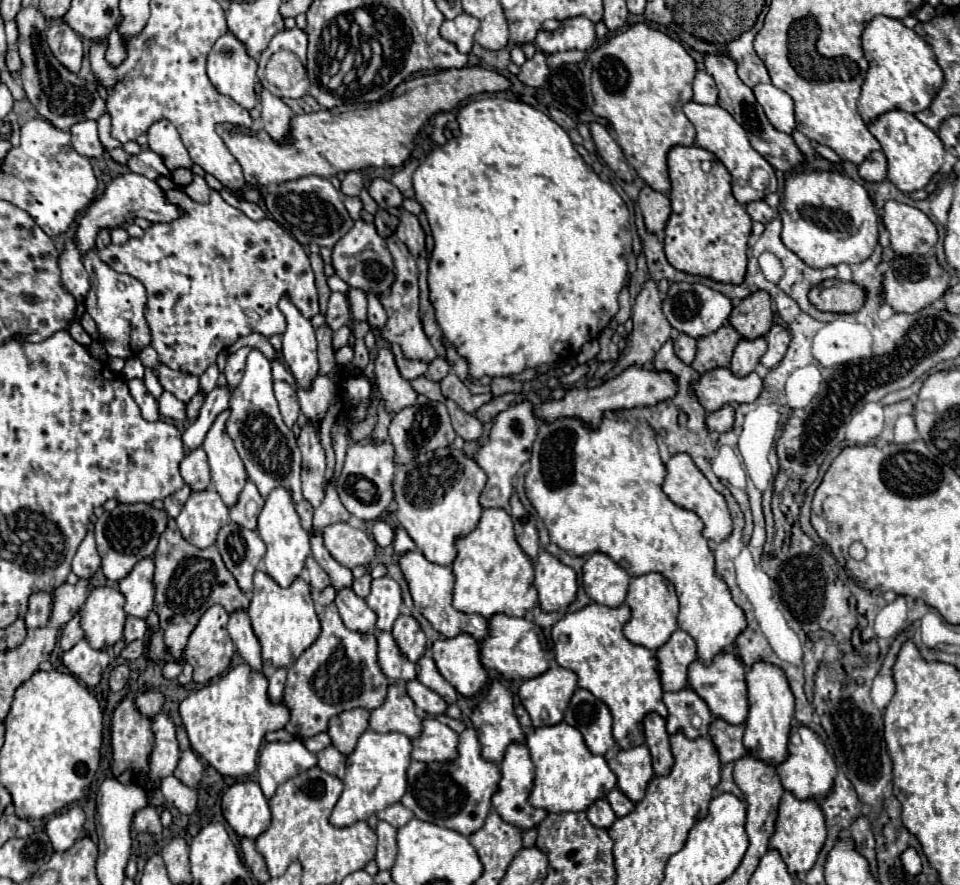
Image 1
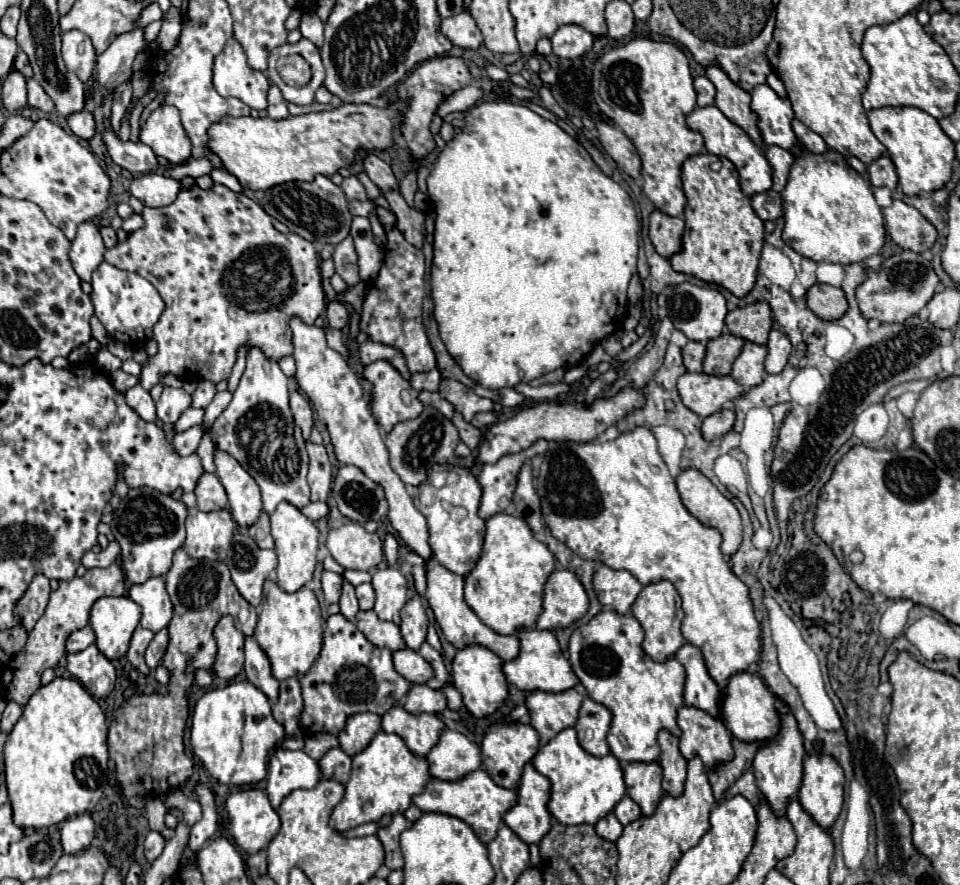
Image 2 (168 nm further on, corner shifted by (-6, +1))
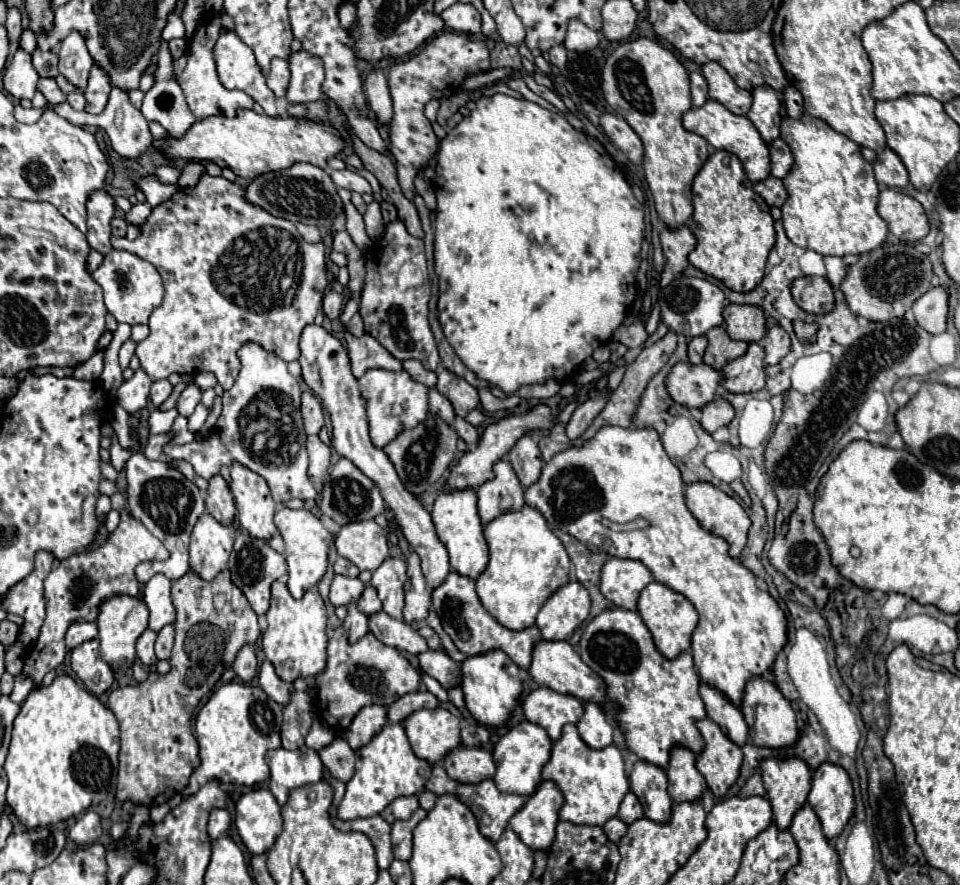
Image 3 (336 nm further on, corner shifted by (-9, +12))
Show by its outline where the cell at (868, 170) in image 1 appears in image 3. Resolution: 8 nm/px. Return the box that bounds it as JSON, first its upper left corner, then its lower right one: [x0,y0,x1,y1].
[873,147,909,189]

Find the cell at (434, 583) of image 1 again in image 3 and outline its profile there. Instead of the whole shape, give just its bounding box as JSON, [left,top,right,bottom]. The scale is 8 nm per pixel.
[431,573,541,669]

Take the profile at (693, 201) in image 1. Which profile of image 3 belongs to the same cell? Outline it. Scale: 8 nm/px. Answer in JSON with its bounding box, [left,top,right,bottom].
[687,151,775,293]

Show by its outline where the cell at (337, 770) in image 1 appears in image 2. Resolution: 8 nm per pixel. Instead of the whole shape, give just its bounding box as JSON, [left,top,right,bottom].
[320,748,352,784]

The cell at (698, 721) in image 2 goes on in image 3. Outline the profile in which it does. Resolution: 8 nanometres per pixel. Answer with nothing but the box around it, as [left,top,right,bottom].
[697,719,743,797]

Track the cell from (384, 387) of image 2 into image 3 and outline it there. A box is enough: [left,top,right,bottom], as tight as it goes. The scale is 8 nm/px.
[359,369,429,449]

